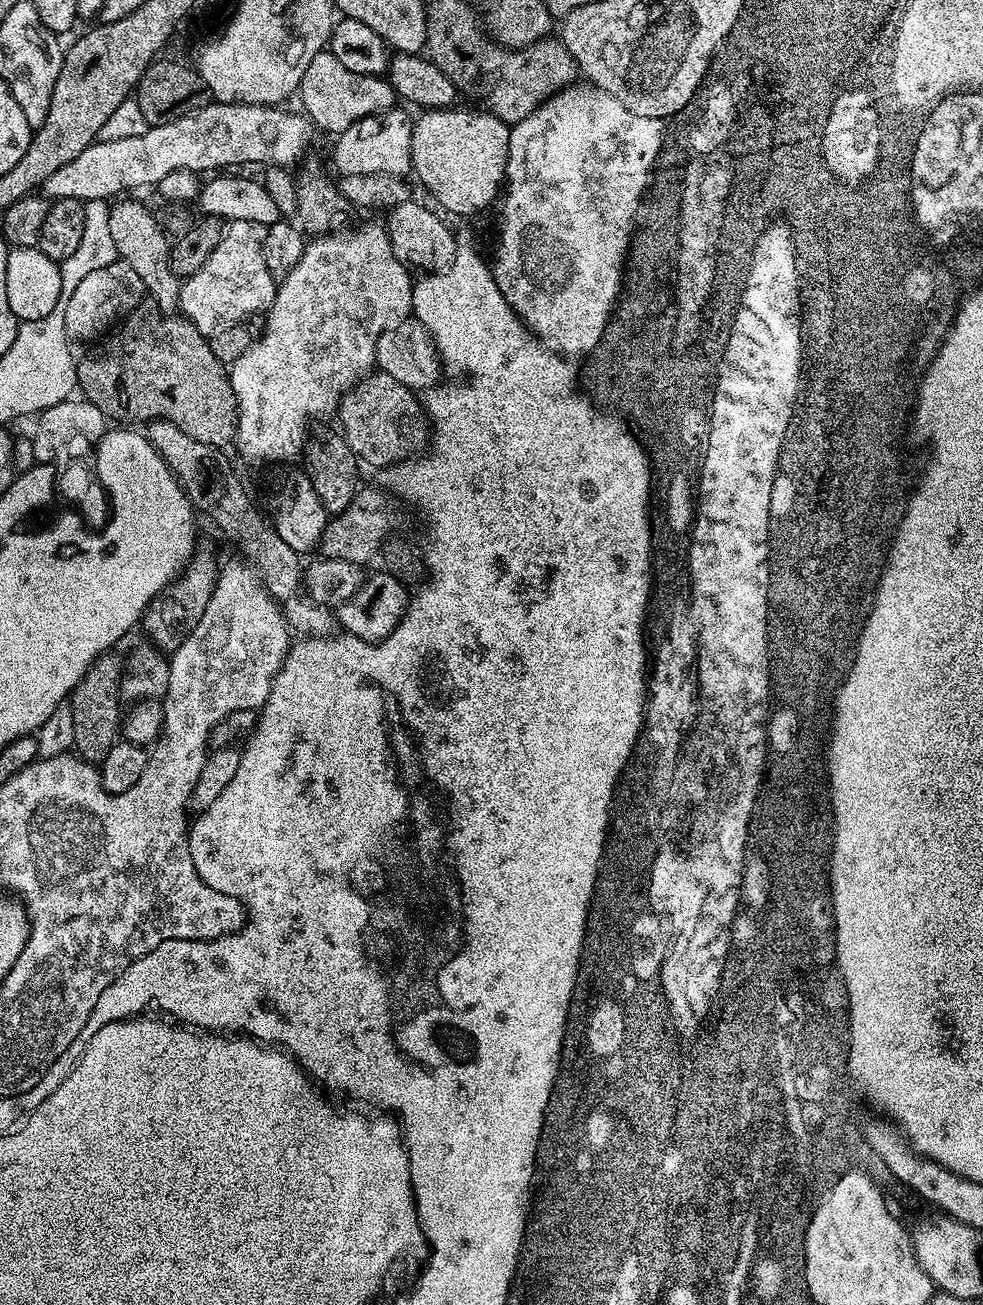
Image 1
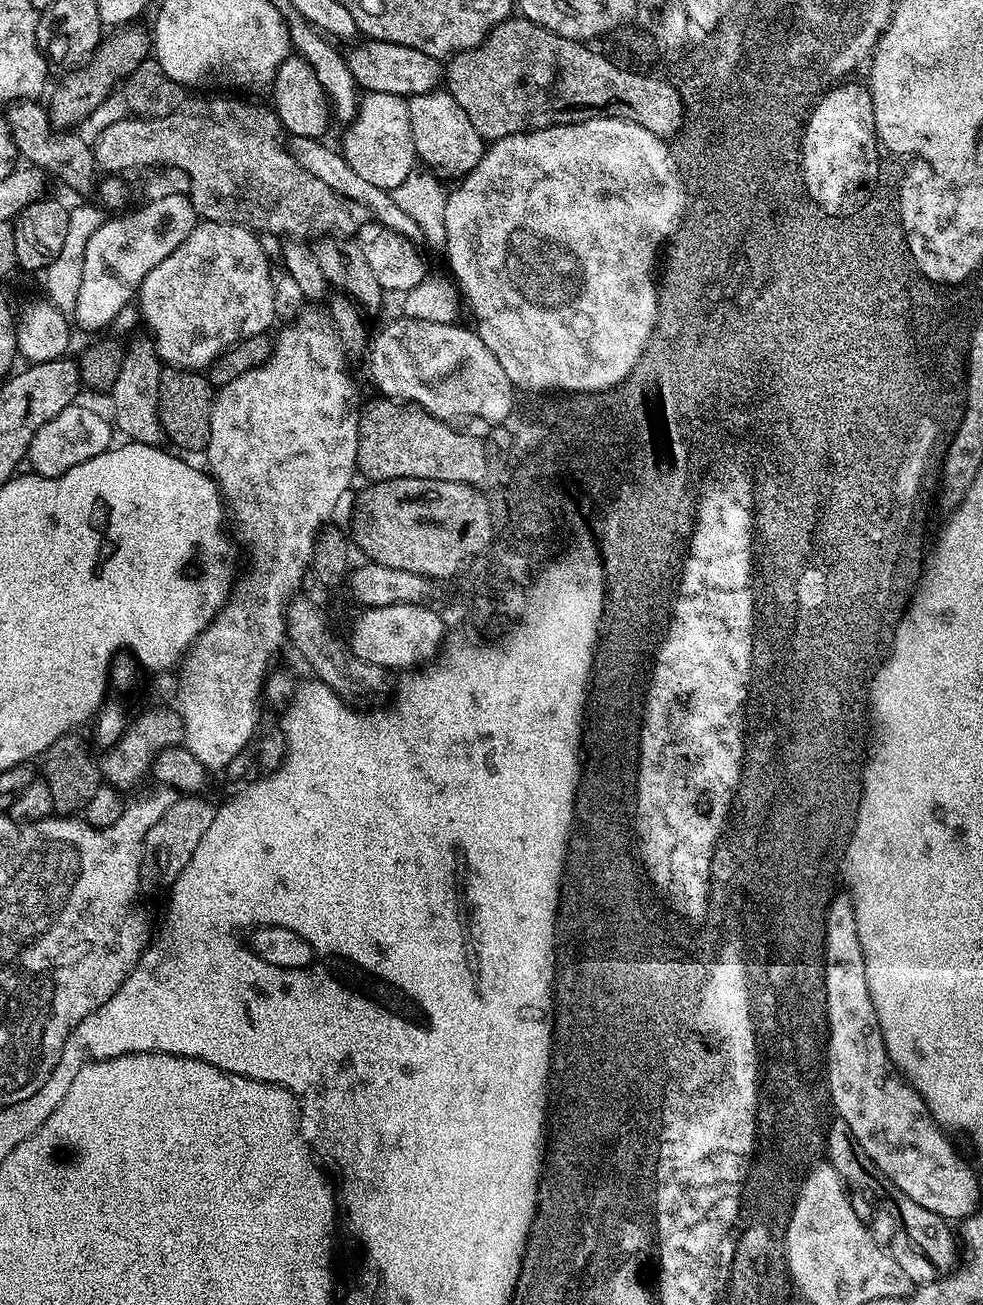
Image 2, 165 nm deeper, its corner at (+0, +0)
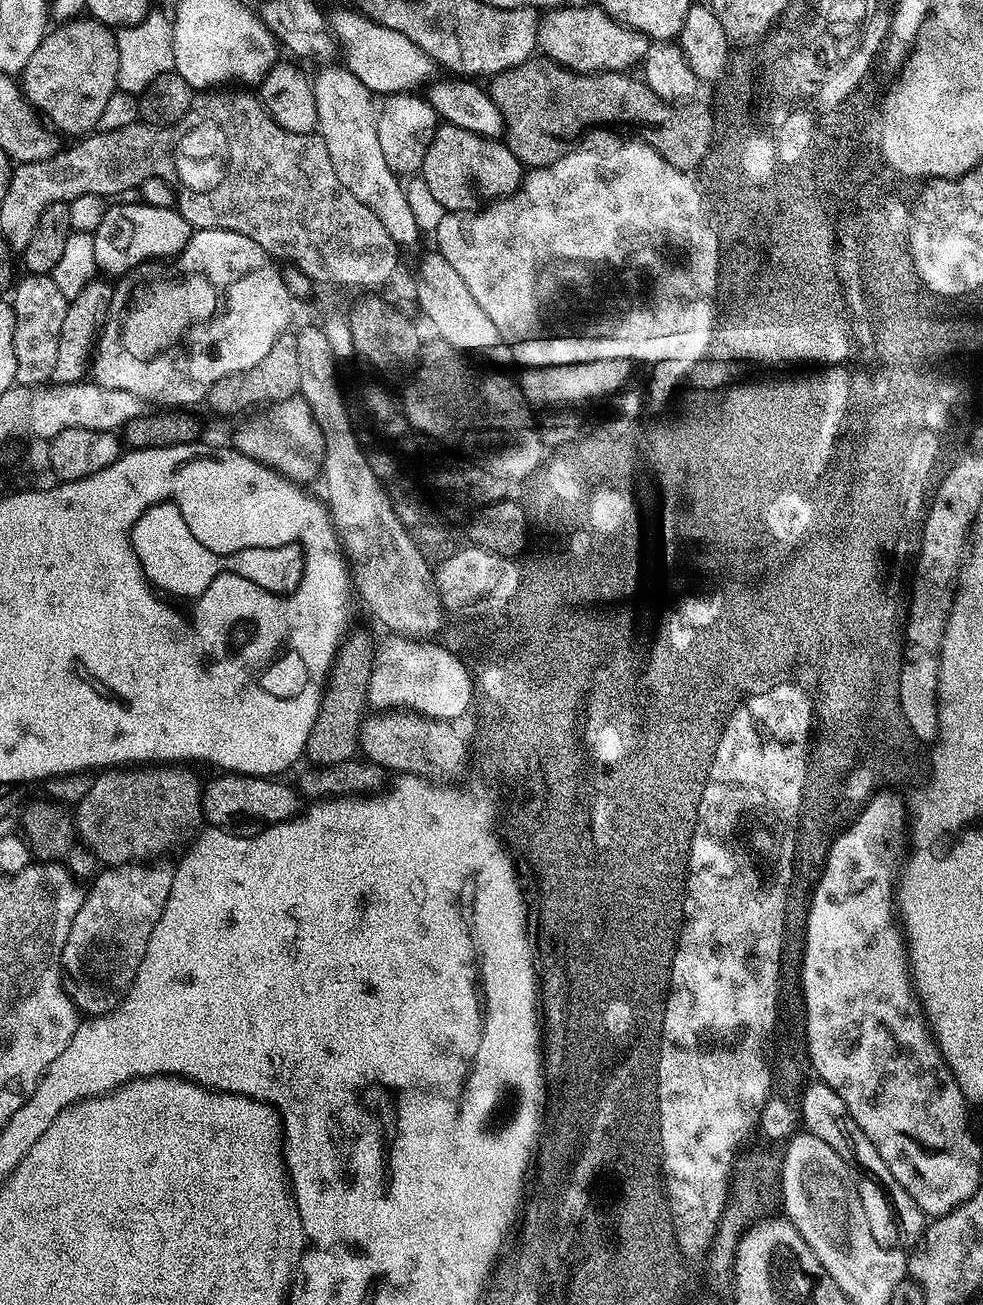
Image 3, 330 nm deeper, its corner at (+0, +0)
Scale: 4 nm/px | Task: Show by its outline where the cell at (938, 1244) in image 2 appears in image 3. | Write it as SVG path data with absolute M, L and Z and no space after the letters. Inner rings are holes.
M823 1082L815 1083L809 1083L800 1098L803 1127L818 1138L822 1138L822 1142L826 1142L826 1146L830 1146L830 1150L834 1150L839 1156L852 1154L852 1164L858 1162L855 1171L868 1175L884 1191L884 1196L888 1199L889 1206L892 1207L892 1216L896 1219L896 1236L901 1240L899 1243L901 1245L919 1245L925 1234L926 1213L920 1209L918 1202L914 1202L914 1198L910 1198L910 1194L898 1182L898 1178L894 1178L890 1174L889 1167L881 1168L874 1164L874 1160L870 1156L878 1154L878 1150L874 1146L874 1142L870 1142L870 1138L866 1138L866 1134L862 1134L858 1122L854 1122L854 1118L846 1110L846 1102L842 1102L842 1098L830 1085Z

